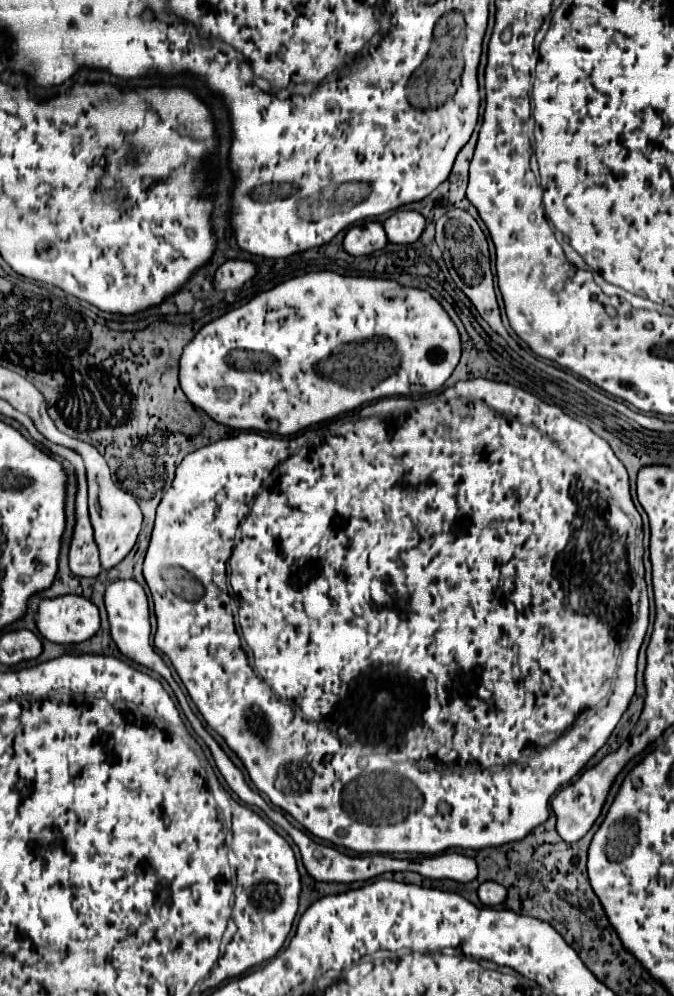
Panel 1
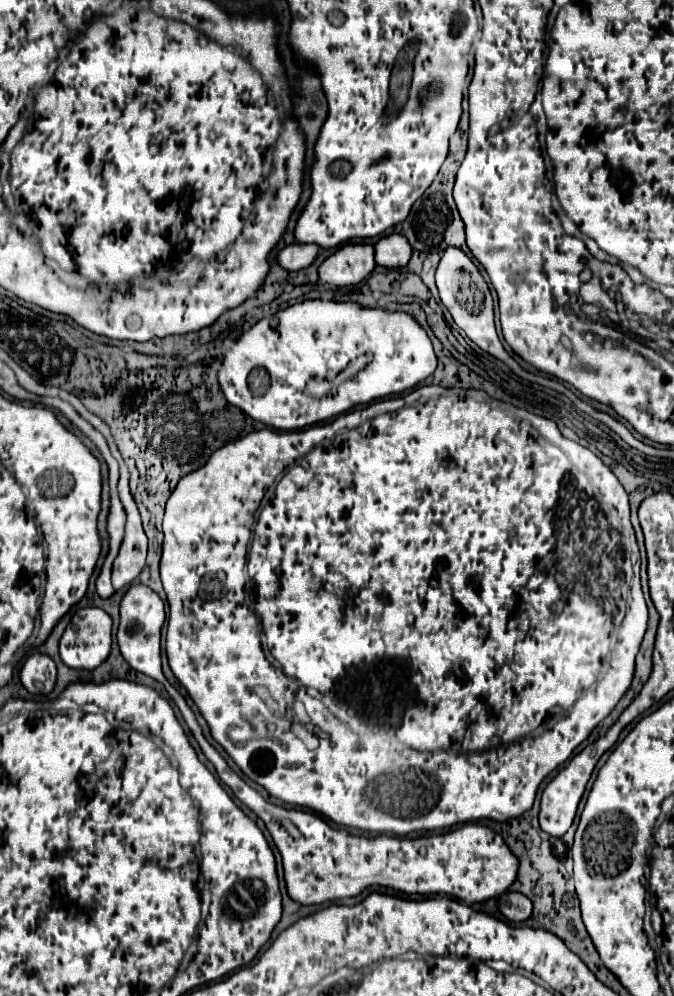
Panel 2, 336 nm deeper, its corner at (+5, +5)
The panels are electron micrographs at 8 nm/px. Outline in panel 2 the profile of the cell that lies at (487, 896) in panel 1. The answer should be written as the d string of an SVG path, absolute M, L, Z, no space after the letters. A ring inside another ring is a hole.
M505 892L499 896L499 910L511 922L523 922L531 916L531 900L521 892Z

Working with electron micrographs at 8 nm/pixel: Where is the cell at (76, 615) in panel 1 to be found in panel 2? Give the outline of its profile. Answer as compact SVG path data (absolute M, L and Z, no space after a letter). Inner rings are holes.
M81 608L71 616L59 640L61 660L69 668L93 670L111 652L111 616L101 608Z

